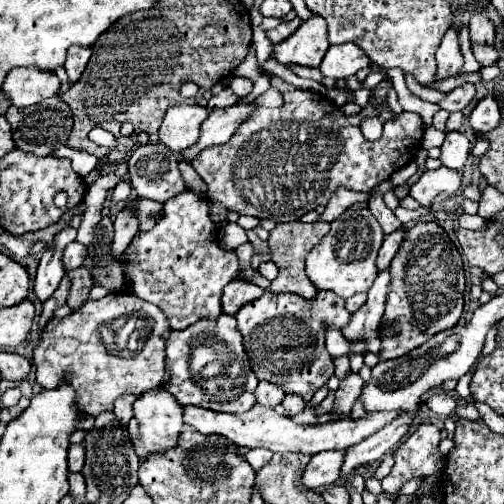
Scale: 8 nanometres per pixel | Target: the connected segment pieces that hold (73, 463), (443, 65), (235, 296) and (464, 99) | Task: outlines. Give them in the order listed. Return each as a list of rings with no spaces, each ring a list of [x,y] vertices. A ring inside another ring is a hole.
[[[71,444],[67,458],[69,458],[69,470],[81,472],[83,462],[85,462],[85,446],[83,444]]]
[[[453,24],[437,50],[437,66],[439,66],[439,80],[447,76],[455,76],[463,68],[463,54],[459,46],[459,28]]]
[[[235,278],[223,290],[223,312],[237,314],[237,310],[241,306],[245,306],[251,300],[257,300],[263,292],[265,292],[265,288],[261,288],[253,282],[247,282],[243,278]]]
[[[463,84],[455,90],[451,90],[441,102],[439,106],[447,112],[457,112],[457,110],[465,110],[475,98],[475,84]]]

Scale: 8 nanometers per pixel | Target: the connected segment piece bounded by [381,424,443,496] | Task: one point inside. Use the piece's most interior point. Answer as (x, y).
(418, 456)

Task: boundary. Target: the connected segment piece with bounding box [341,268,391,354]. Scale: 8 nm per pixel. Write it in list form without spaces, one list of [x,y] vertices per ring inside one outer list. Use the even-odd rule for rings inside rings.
[[[387,268],[387,270],[379,272],[379,276],[375,278],[373,286],[369,288],[367,302],[351,316],[349,326],[345,326],[341,330],[347,340],[365,338],[367,340],[367,348],[373,354],[379,354],[379,350],[381,350],[381,340],[377,338],[377,326],[379,326],[381,316],[383,316],[389,282],[391,282],[391,274],[389,274],[389,268]]]

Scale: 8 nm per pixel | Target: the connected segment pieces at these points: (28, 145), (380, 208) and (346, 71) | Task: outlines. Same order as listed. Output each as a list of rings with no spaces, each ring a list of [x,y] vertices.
[[[55,94],[55,96],[51,96],[51,98],[45,98],[41,104],[31,106],[31,108],[9,106],[5,118],[7,118],[7,122],[11,124],[15,146],[17,146],[19,150],[31,152],[31,154],[35,154],[35,156],[49,156],[49,154],[53,154],[59,146],[67,144],[67,136],[71,134],[71,128],[73,128],[71,108],[61,100],[59,94]]]
[[[373,196],[373,198],[369,200],[369,210],[371,210],[371,214],[379,220],[379,224],[381,224],[381,228],[383,228],[385,234],[391,234],[395,228],[401,226],[401,222],[399,222],[397,216],[393,214],[393,210],[389,210],[389,208],[385,206],[383,196]]]
[[[333,44],[329,46],[319,70],[325,78],[335,78],[335,80],[343,80],[349,78],[353,74],[357,74],[359,70],[369,66],[369,58],[363,50],[359,50],[359,46],[355,44]]]

